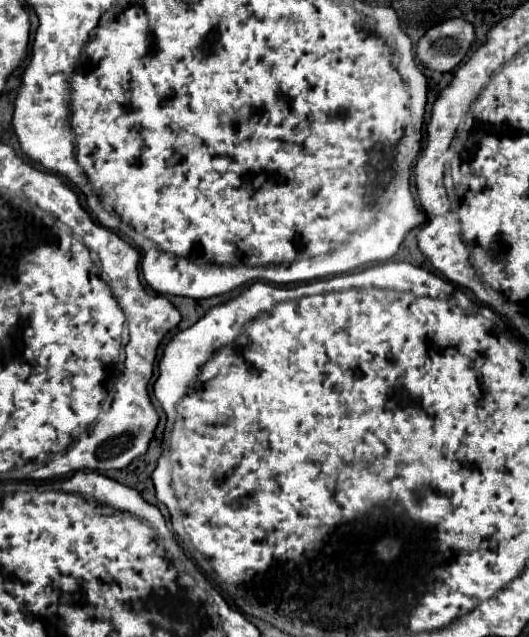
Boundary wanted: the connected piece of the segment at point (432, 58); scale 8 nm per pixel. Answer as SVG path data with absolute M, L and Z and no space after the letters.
M452 18L432 26L418 42L418 58L436 72L450 72L470 52L476 40L476 30L464 18Z

